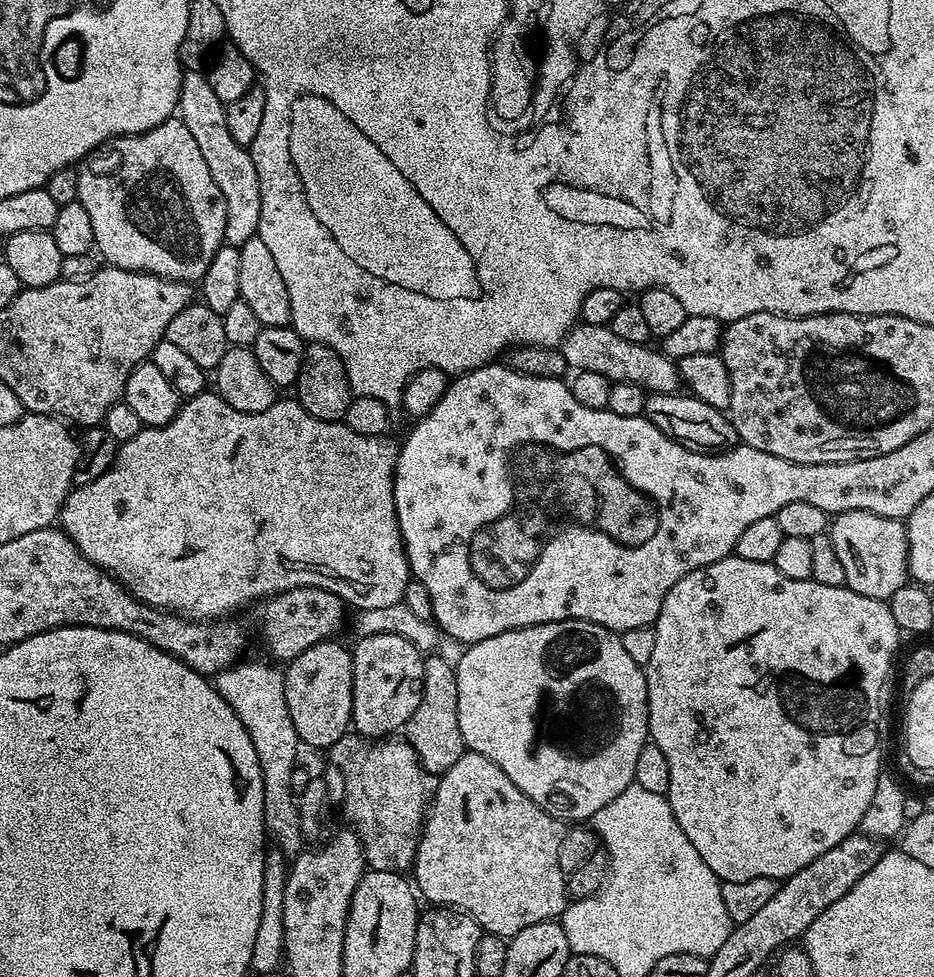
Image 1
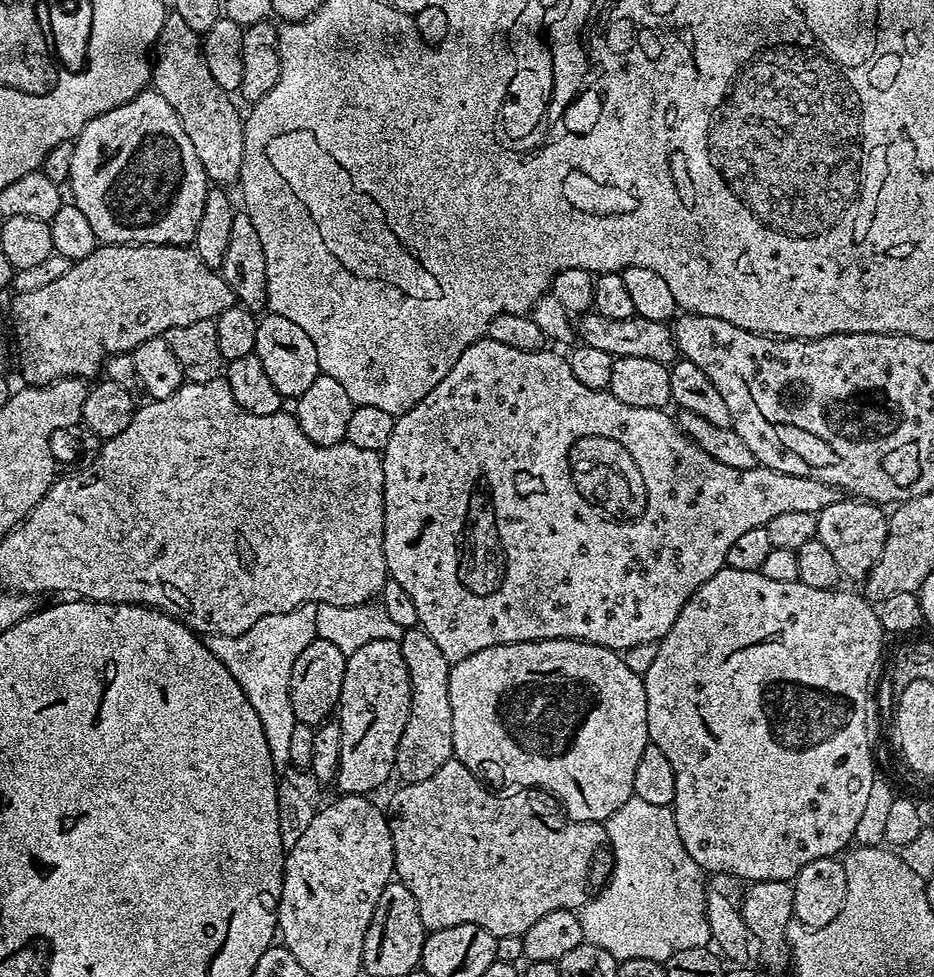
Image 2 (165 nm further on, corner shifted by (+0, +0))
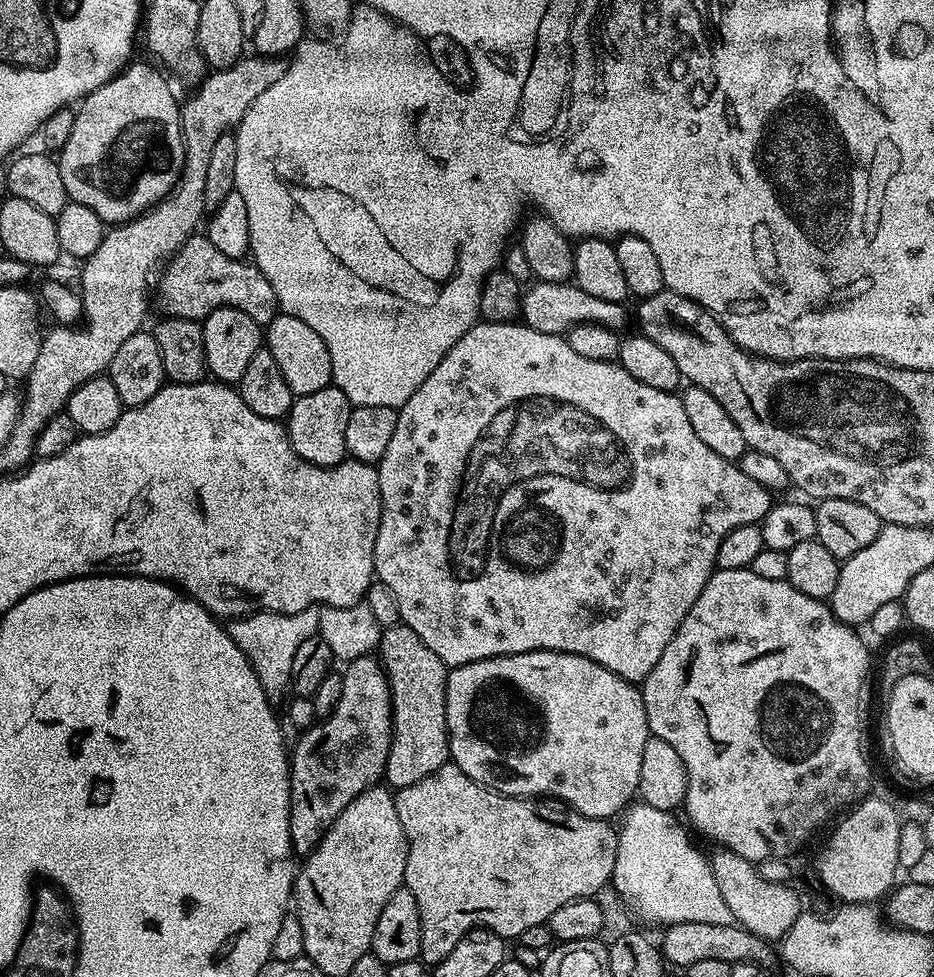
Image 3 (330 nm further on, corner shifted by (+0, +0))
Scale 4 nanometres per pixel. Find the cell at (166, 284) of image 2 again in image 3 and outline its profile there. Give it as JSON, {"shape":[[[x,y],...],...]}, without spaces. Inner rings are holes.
{"shape":[[[204,234],[192,235],[172,255],[159,277],[159,292],[165,313],[178,318],[203,321],[214,310],[233,308],[250,314],[250,318],[261,326],[267,326],[278,315],[274,286],[270,286],[255,263],[226,258],[226,254],[222,254]]]}

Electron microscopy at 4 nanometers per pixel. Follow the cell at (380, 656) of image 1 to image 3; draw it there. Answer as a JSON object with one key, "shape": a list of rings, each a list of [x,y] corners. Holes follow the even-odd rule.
{"shape":[[[369,654],[362,657],[356,657],[347,661],[346,667],[342,672],[342,698],[338,698],[336,708],[332,711],[332,715],[327,717],[323,722],[313,723],[307,730],[299,733],[300,741],[293,747],[290,752],[290,771],[292,773],[292,805],[290,806],[290,838],[292,839],[292,851],[297,857],[307,858],[311,852],[320,844],[320,839],[328,831],[328,827],[338,818],[338,814],[342,814],[342,810],[346,810],[346,806],[350,806],[352,799],[358,794],[362,794],[365,790],[373,787],[383,777],[384,767],[386,766],[386,758],[390,750],[390,742],[392,741],[392,695],[388,689],[388,679],[384,673],[384,668],[380,665],[379,659],[375,655]]]}

